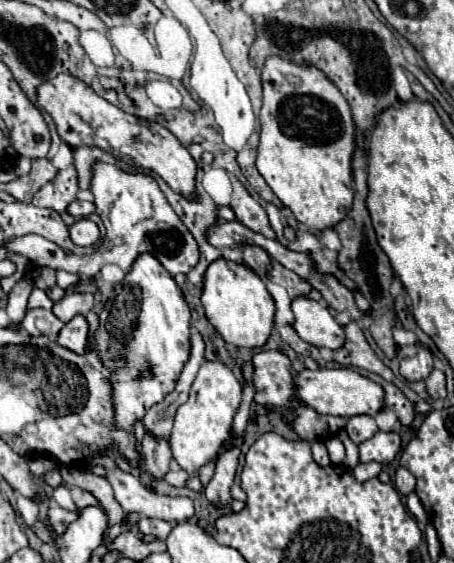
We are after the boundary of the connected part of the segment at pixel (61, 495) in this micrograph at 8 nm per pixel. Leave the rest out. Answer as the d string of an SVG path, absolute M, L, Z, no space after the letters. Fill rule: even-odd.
M66 485L56 487L52 497L54 497L54 501L56 501L60 507L64 507L64 509L68 509L68 511L76 511L76 503L74 503L74 499L72 499L72 495L70 495L70 491L68 491Z

